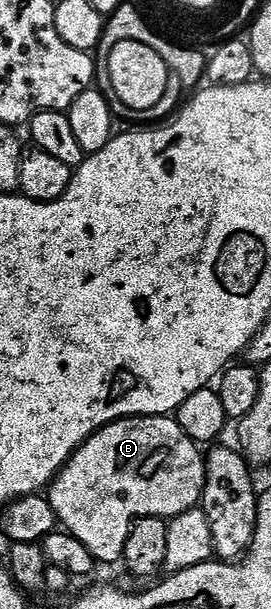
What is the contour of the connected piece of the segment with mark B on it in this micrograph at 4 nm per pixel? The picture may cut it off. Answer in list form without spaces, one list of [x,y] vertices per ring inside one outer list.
[[[141,415],[118,419],[94,431],[56,475],[45,497],[53,505],[53,513],[62,530],[77,537],[77,541],[81,541],[81,545],[85,545],[85,549],[89,549],[100,564],[118,564],[123,558],[131,524],[137,517],[157,517],[170,521],[181,513],[196,510],[200,506],[206,480],[204,452],[200,444],[194,443],[183,432],[179,422],[165,415]]]

